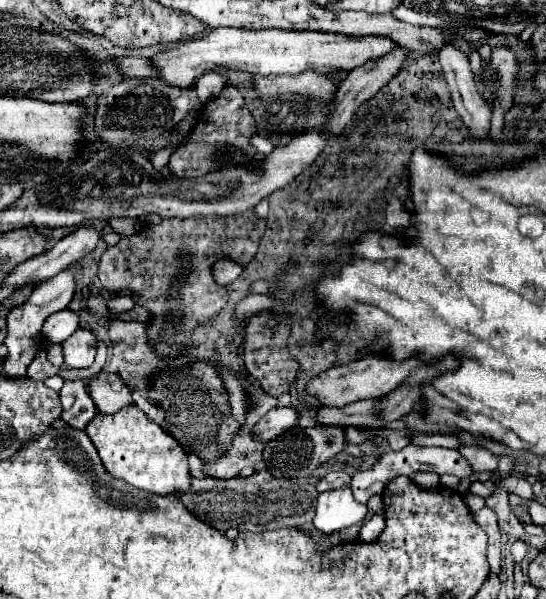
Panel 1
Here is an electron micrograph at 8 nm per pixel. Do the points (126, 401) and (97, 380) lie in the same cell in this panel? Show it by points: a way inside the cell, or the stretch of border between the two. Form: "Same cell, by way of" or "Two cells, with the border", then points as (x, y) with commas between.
Same cell, by way of (117, 398)

